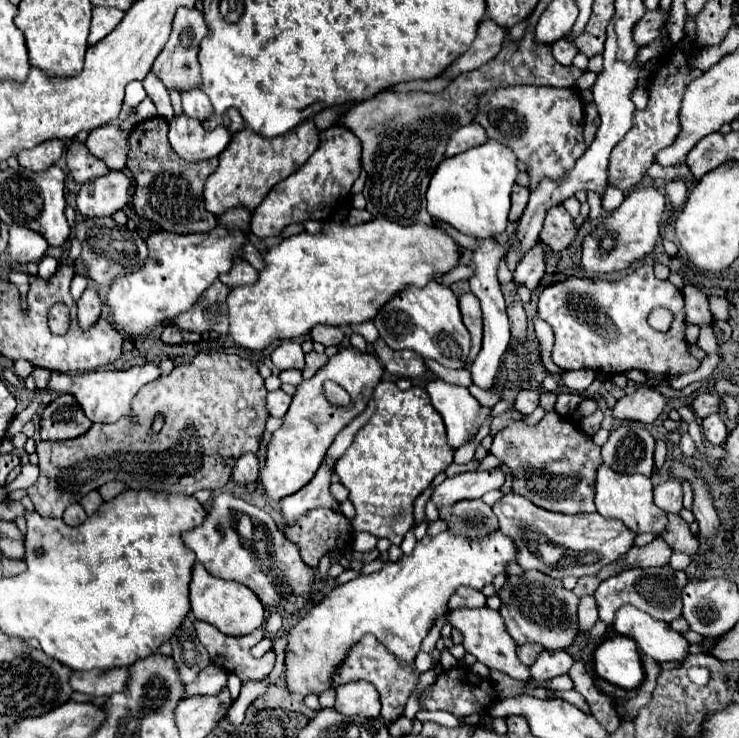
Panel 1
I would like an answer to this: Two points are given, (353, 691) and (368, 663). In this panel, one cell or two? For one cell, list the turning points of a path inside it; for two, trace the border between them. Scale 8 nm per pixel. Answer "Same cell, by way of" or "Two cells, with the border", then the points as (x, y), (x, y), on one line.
Two cells, with the border (334, 688), (343, 685), (343, 683), (356, 680), (365, 680), (372, 683), (379, 692), (382, 703), (380, 718)

